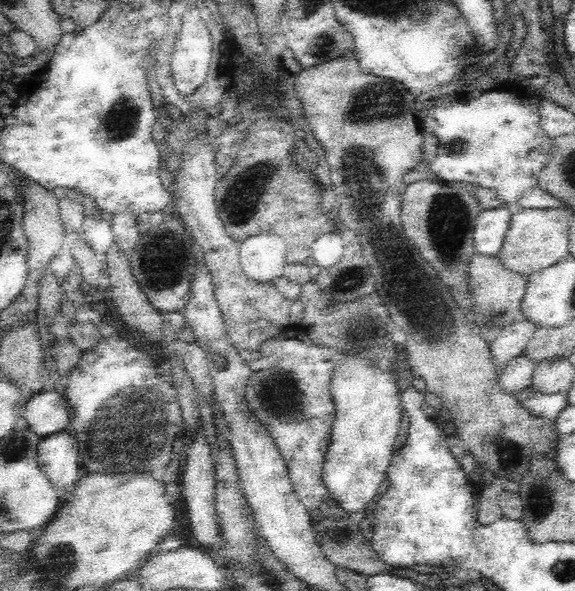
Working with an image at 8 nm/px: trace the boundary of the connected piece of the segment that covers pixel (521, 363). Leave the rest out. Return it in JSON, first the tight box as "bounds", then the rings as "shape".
{"bounds":[499,356,536,396],"shape":[[[518,356],[514,360],[510,360],[499,374],[499,384],[502,391],[508,395],[516,396],[529,388],[532,384],[533,370],[536,363],[527,358],[527,356]]]}

